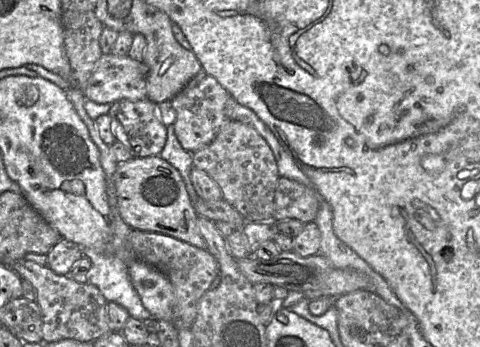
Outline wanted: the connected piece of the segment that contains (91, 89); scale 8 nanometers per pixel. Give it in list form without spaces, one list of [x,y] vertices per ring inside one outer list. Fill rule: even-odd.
[[[113,53],[102,54],[83,94],[98,104],[147,98],[148,67],[144,62]]]

